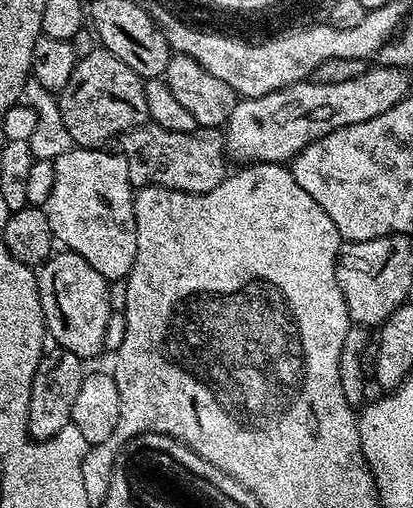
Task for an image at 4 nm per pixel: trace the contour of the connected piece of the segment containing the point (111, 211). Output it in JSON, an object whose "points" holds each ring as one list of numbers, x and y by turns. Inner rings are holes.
{"points":[[74,146,70,152,54,160,55,187,51,190,51,198,47,198,43,207,47,220,51,222,54,241,58,245,79,254,79,258,87,258,87,262,95,266,95,270,99,270,105,280,121,282,133,269,137,253,137,223,133,205,135,189,127,174,127,158,123,158,117,150,105,151,109,150]]}

